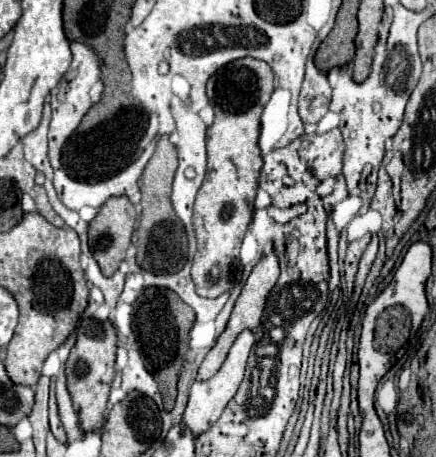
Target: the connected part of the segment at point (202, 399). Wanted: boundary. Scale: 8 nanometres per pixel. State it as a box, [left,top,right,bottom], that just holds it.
[183,331,253,437]

